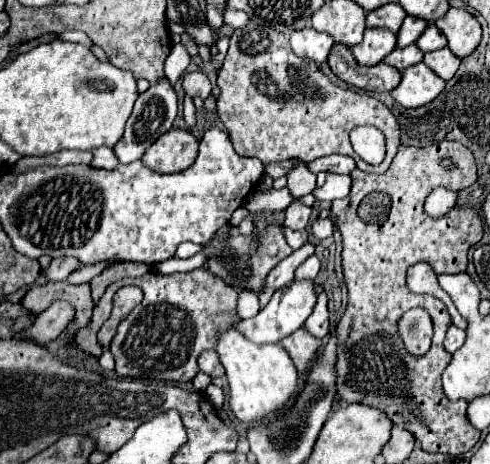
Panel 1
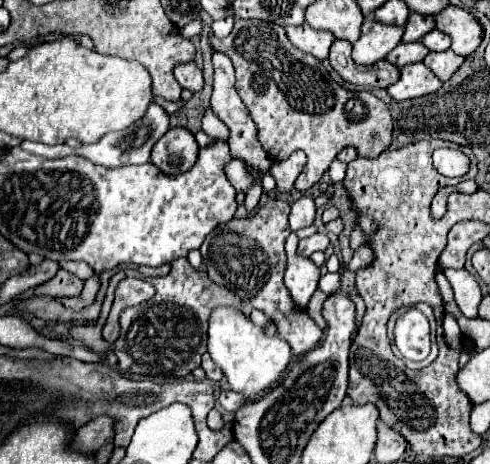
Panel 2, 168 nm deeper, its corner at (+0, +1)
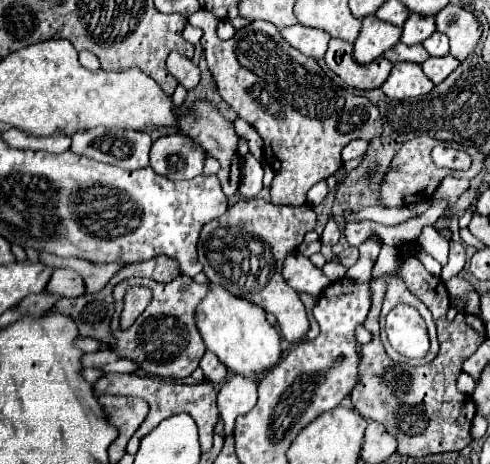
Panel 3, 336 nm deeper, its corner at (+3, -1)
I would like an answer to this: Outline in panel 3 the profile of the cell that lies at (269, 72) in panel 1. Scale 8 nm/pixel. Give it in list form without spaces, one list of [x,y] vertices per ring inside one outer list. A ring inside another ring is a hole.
[[[207,10],[195,12],[189,20],[191,26],[197,26],[203,30],[201,46],[209,64],[209,70],[215,78],[217,90],[221,98],[263,138],[263,154],[269,166],[275,172],[275,178],[271,182],[271,202],[273,204],[289,204],[289,206],[301,206],[305,204],[305,196],[311,190],[311,186],[319,180],[329,178],[335,174],[343,162],[341,162],[341,148],[349,144],[351,140],[367,140],[381,136],[383,132],[383,120],[379,116],[377,106],[369,102],[365,96],[357,96],[353,92],[347,92],[339,88],[313,60],[303,56],[299,50],[289,46],[285,38],[281,36],[279,28],[265,20],[255,20],[249,26],[235,32],[231,40],[221,40],[215,34],[215,16]]]

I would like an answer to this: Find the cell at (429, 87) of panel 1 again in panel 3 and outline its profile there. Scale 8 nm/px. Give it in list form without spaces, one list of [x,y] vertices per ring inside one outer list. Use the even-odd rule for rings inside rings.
[[[399,62],[393,66],[389,78],[381,86],[387,98],[403,100],[403,98],[415,98],[429,94],[433,90],[433,82],[423,74],[421,64],[413,62]]]

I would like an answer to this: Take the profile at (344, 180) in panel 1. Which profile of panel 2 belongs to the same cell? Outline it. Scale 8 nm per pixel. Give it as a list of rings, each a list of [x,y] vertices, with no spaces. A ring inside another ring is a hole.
[[[335,159],[332,164],[330,164],[330,168],[328,168],[330,178],[332,178],[334,182],[340,182],[340,180],[346,176],[346,166],[348,166],[348,164],[344,164],[344,162]]]

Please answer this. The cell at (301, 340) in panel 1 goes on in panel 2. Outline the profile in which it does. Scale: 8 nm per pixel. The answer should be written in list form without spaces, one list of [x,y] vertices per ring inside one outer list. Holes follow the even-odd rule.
[[[268,200],[244,218],[232,218],[224,224],[218,224],[206,236],[200,252],[210,280],[240,296],[246,308],[260,308],[266,312],[266,316],[274,320],[278,334],[290,344],[292,352],[300,356],[318,344],[322,330],[306,311],[300,310],[293,303],[292,296],[288,296],[288,290],[282,282],[286,268],[284,242],[290,234],[288,212],[290,206],[284,200]]]

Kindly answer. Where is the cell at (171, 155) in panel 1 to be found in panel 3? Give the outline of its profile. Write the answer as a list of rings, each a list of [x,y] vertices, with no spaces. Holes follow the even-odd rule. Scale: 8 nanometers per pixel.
[[[185,134],[161,136],[151,146],[151,168],[171,180],[195,178],[203,172],[203,148]]]

